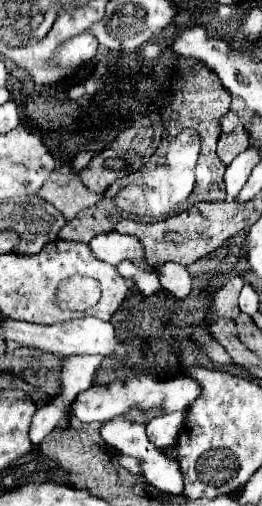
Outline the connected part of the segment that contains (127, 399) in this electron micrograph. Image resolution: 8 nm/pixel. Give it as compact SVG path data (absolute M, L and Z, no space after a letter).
M138 376L138 378L128 378L124 382L112 382L110 386L92 386L84 392L80 392L72 404L72 412L80 422L106 422L118 414L124 414L130 408L140 408L140 410L150 410L150 408L162 408L166 412L186 412L190 404L198 398L198 384L190 380L190 376L174 378L168 382L154 380L150 376Z

